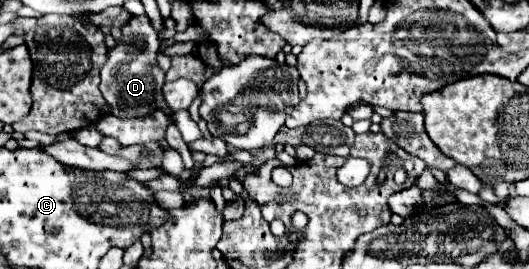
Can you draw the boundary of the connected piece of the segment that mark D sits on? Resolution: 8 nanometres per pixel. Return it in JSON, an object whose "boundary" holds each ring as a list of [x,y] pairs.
{"boundary":[[[136,16],[128,26],[122,28],[122,42],[118,42],[116,48],[108,52],[108,62],[102,66],[100,92],[110,106],[110,114],[120,118],[136,118],[158,108],[172,112],[162,98],[164,72],[156,66],[158,48],[160,40],[148,16]]]}

